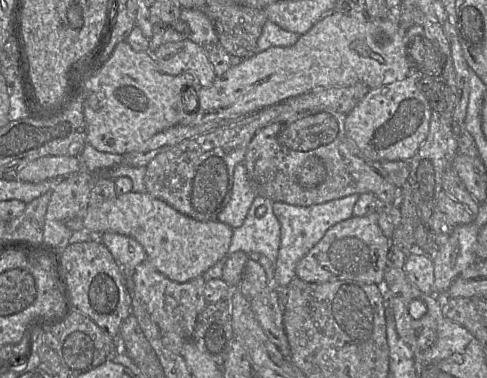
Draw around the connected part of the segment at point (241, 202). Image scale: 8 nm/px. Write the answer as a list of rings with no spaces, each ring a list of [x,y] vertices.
[[[238,163],[234,168],[230,199],[217,220],[233,229],[241,226],[256,195],[244,163]]]

